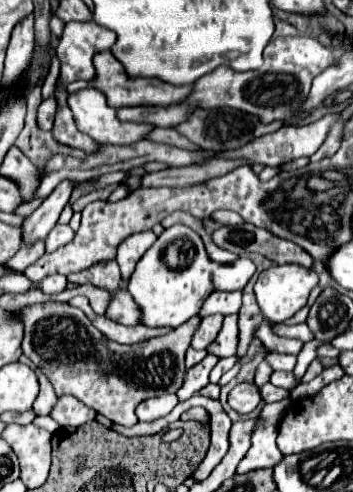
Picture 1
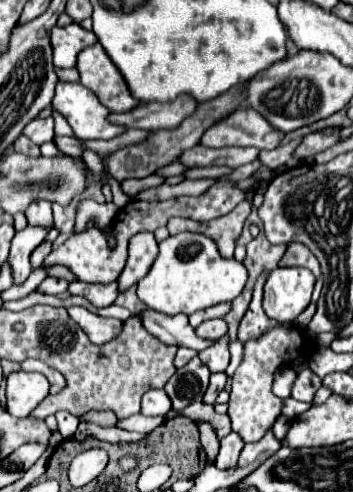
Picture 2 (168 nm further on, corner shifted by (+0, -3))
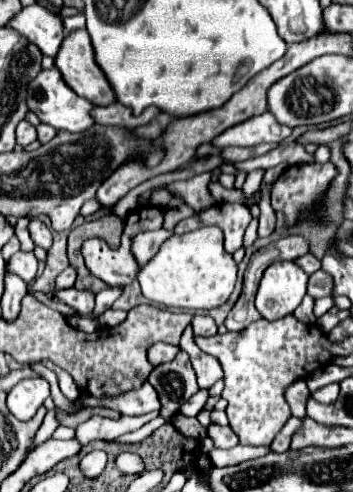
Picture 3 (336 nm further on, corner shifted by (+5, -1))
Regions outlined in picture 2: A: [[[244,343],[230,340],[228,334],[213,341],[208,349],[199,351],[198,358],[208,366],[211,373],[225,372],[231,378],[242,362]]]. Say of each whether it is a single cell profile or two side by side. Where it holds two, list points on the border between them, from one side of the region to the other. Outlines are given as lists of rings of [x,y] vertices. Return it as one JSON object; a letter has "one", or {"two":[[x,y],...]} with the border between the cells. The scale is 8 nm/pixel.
{"A":{"two":[[230,340],[228,342],[230,359],[225,371]]}}

